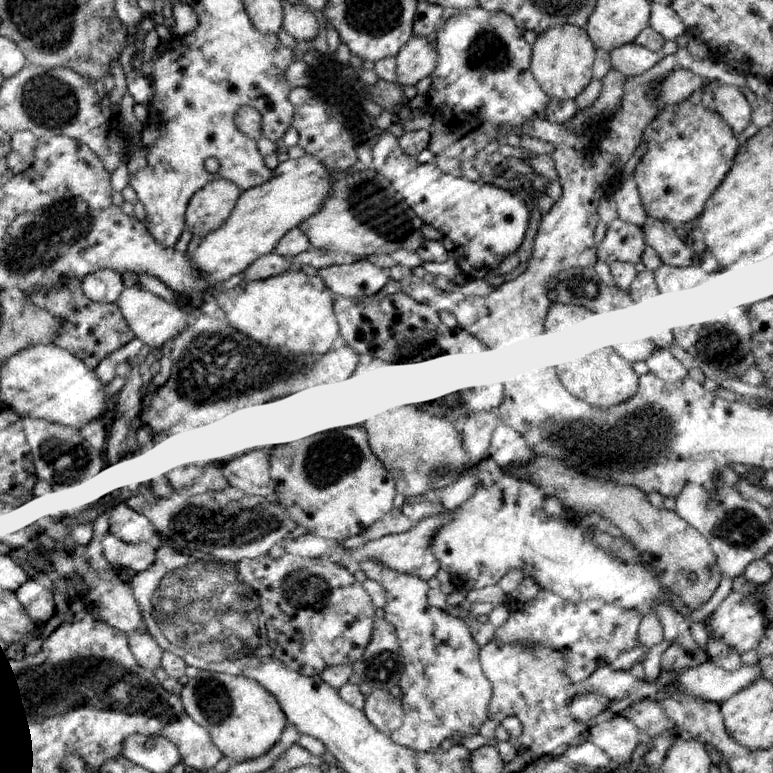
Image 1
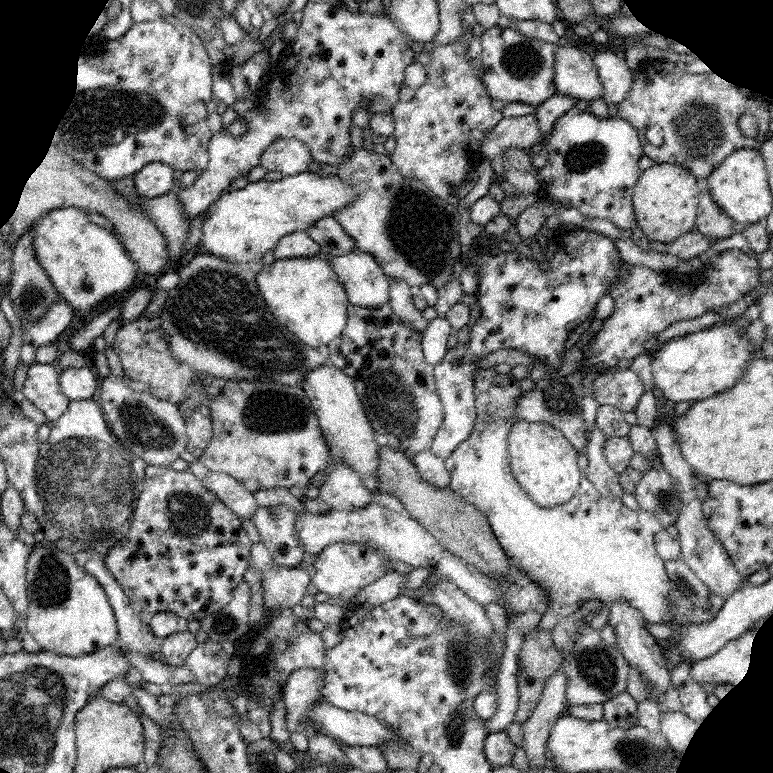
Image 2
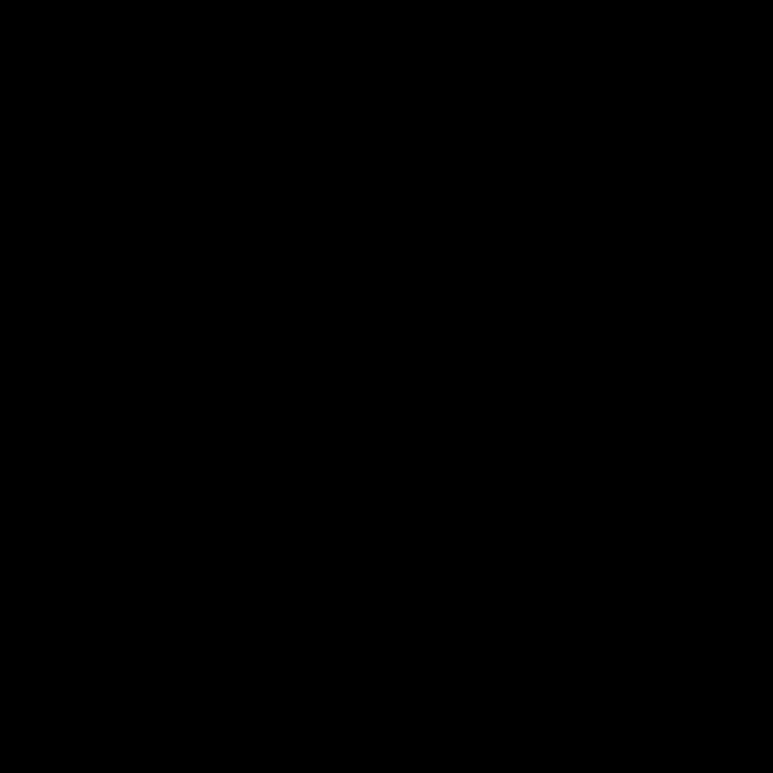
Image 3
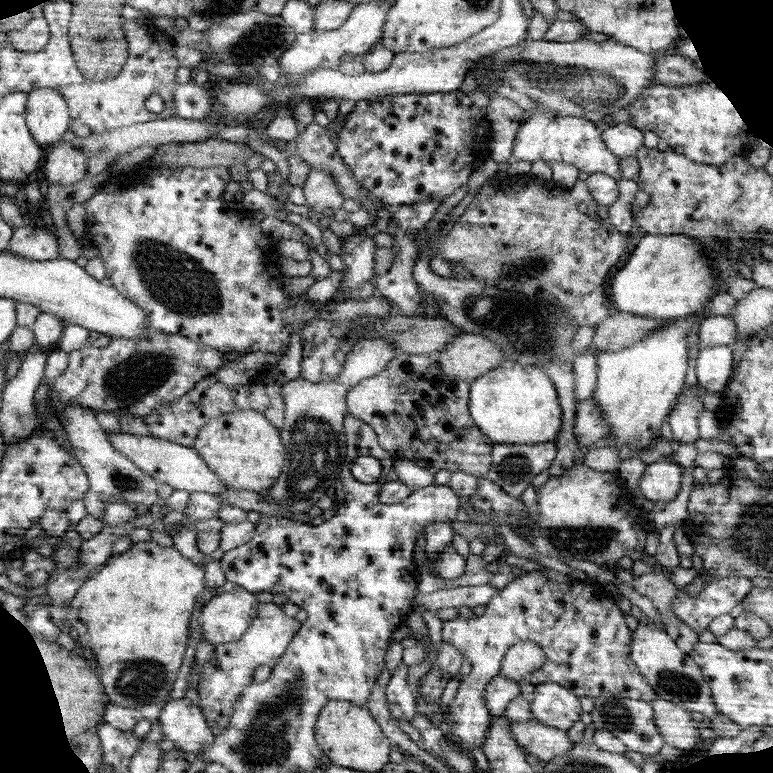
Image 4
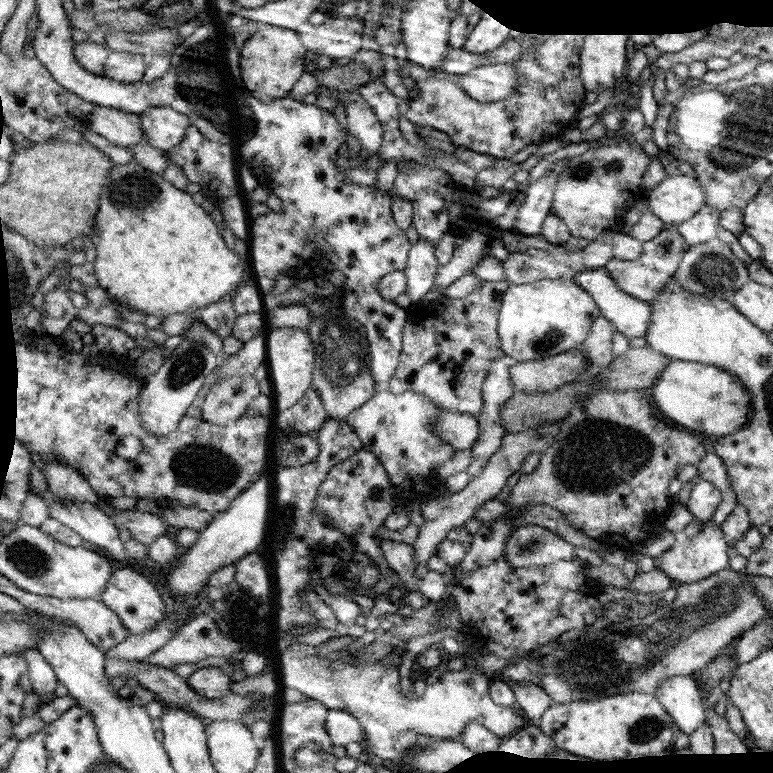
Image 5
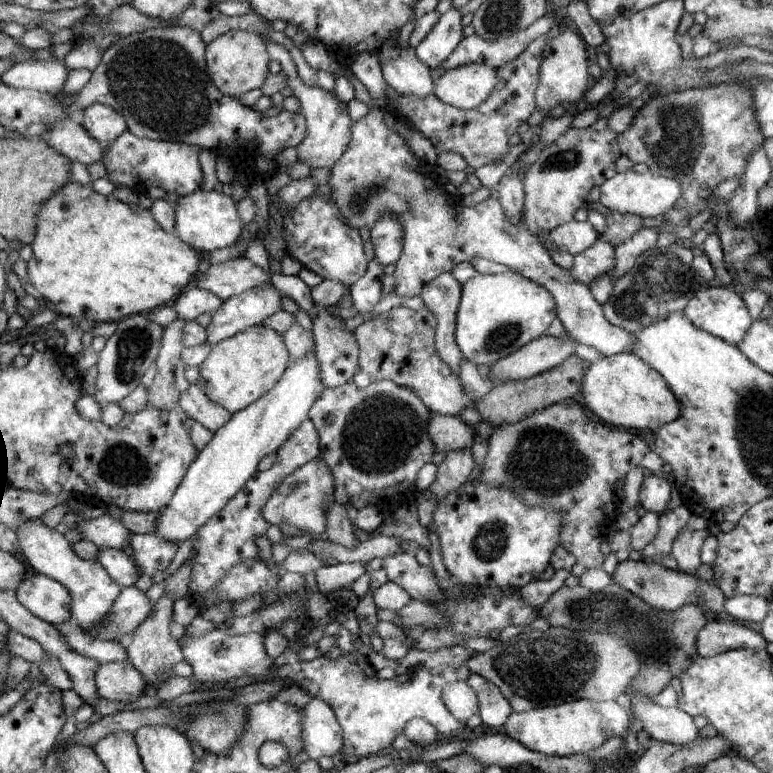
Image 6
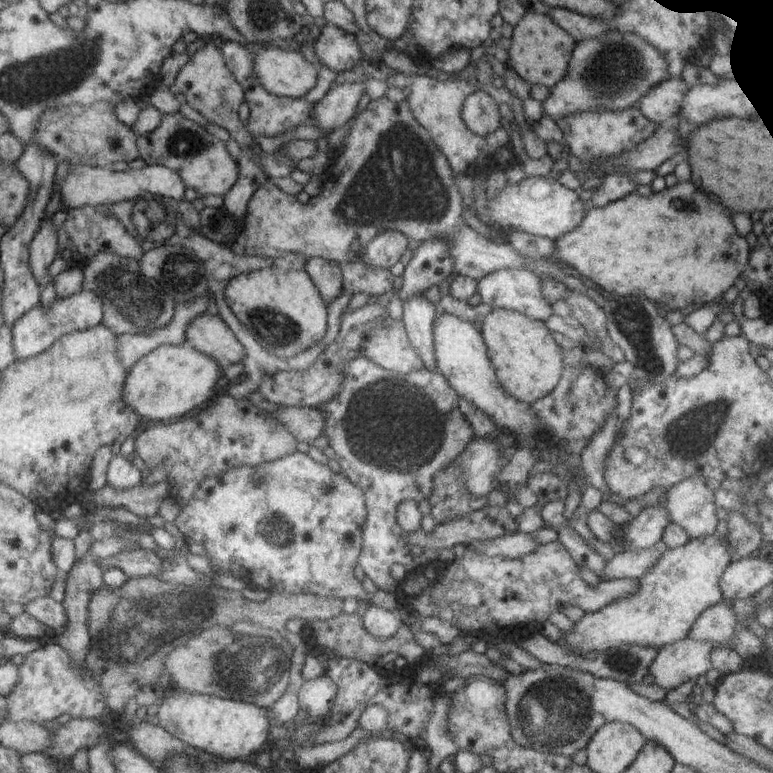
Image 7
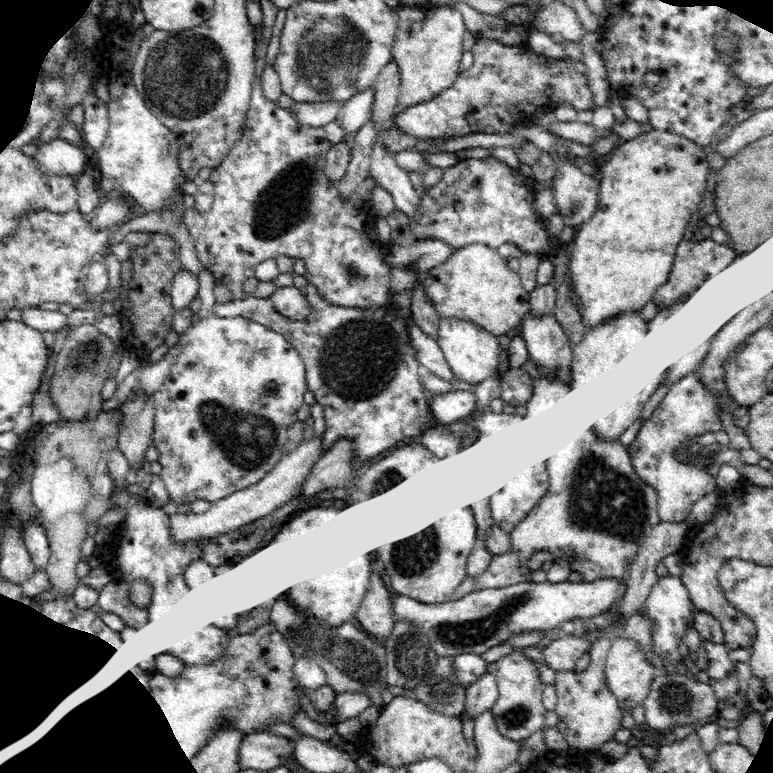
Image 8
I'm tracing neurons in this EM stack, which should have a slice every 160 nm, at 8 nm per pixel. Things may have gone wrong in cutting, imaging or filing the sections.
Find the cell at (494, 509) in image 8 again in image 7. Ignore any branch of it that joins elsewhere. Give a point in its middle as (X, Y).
(386, 251)

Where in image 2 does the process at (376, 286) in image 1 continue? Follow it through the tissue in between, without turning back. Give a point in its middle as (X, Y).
(366, 285)

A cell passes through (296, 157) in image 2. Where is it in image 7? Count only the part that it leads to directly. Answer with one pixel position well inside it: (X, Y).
(85, 186)

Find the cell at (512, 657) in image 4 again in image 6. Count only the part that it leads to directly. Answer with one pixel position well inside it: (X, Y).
(463, 88)

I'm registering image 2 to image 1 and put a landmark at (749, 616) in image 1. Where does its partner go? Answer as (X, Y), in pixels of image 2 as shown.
(564, 747)

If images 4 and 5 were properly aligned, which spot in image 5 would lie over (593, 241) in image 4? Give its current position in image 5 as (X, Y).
(677, 454)

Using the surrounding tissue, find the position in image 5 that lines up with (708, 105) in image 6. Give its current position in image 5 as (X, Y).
(756, 102)

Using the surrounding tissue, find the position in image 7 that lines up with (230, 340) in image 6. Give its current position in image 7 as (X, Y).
(546, 330)

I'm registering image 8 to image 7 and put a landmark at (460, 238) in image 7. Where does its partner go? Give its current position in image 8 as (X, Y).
(557, 386)

